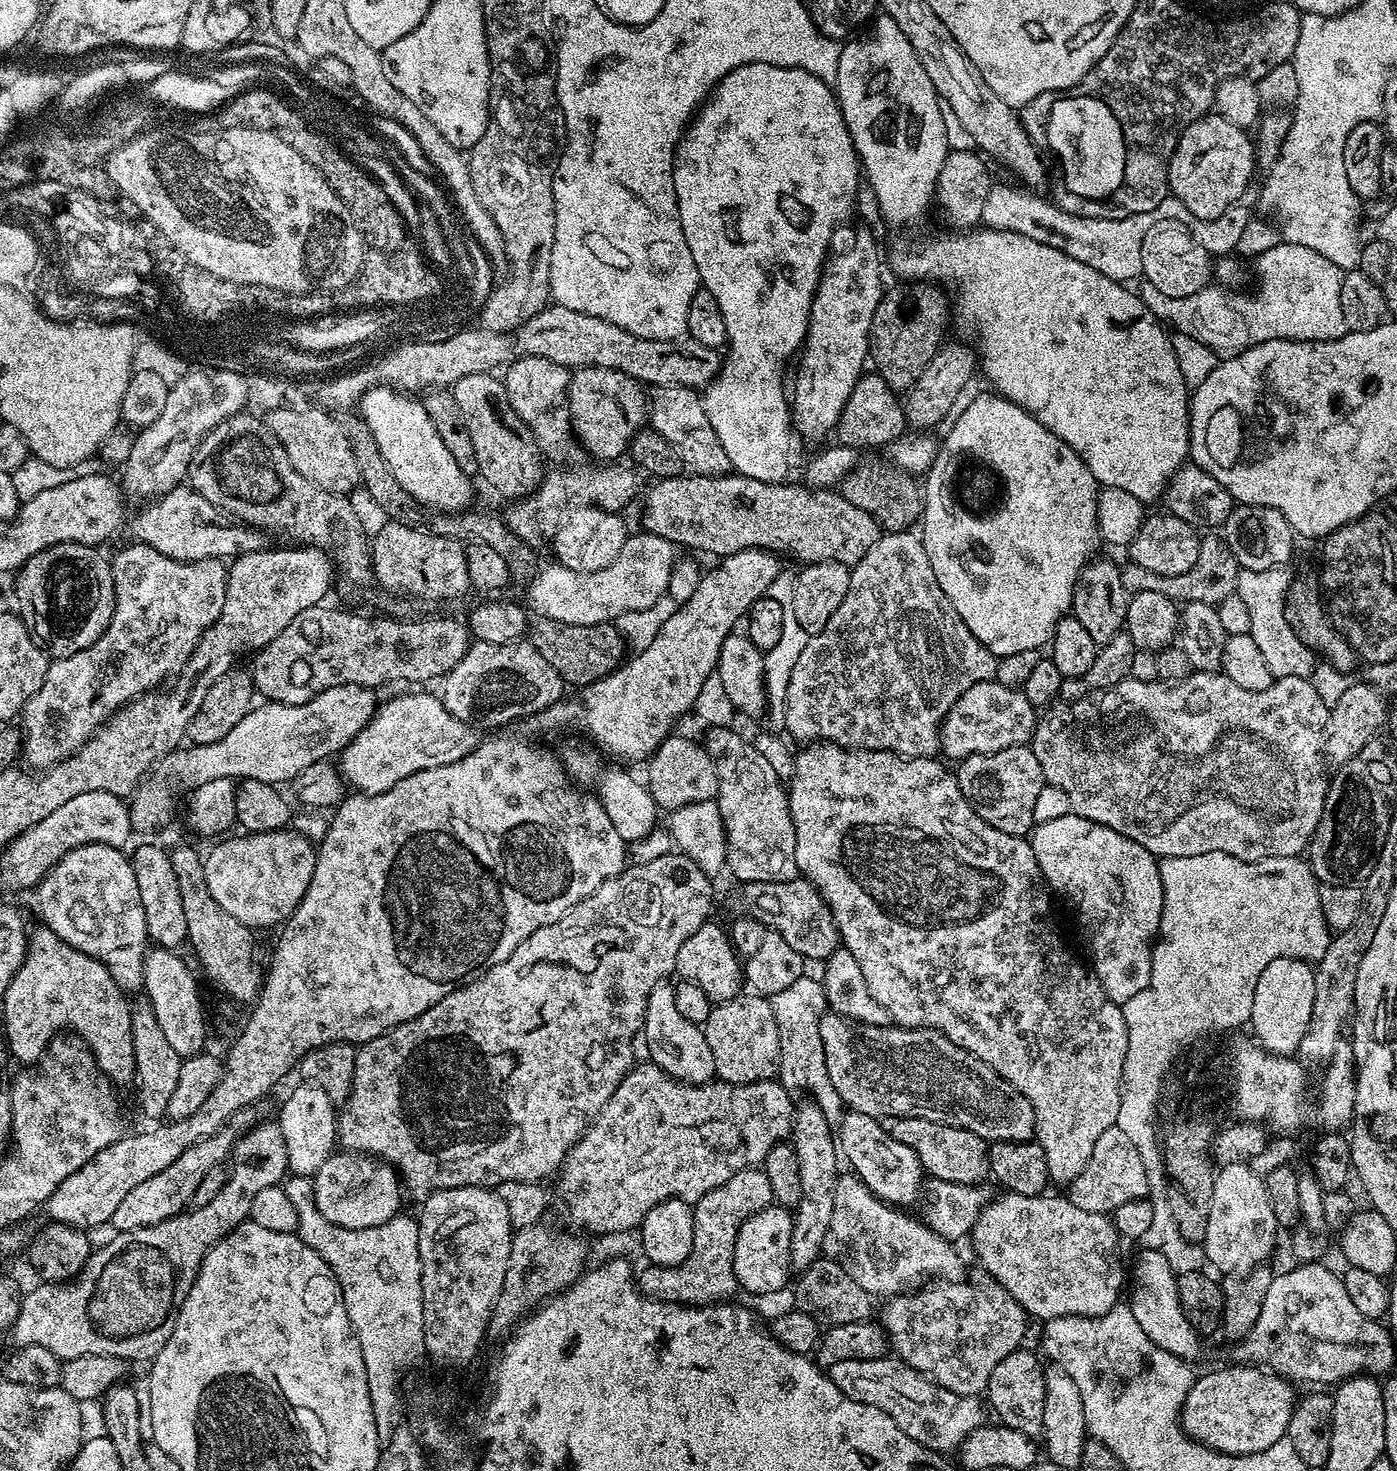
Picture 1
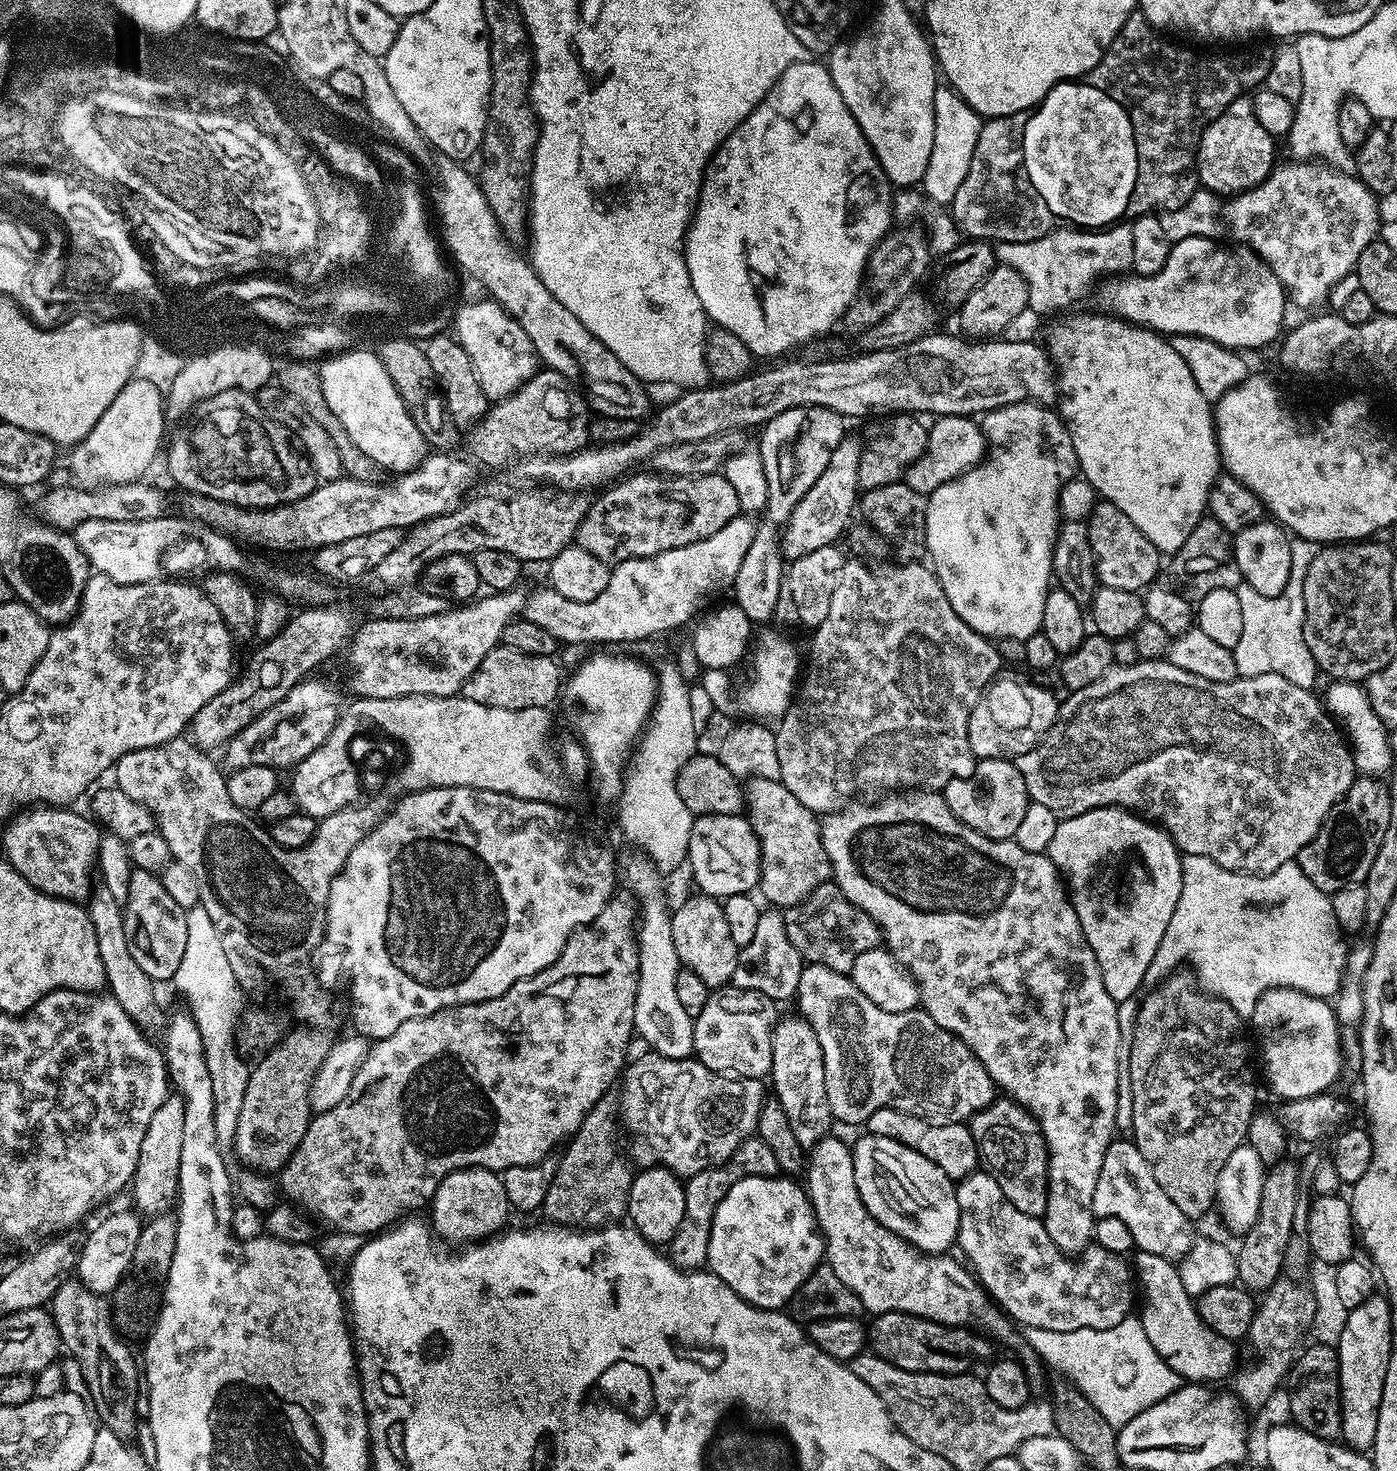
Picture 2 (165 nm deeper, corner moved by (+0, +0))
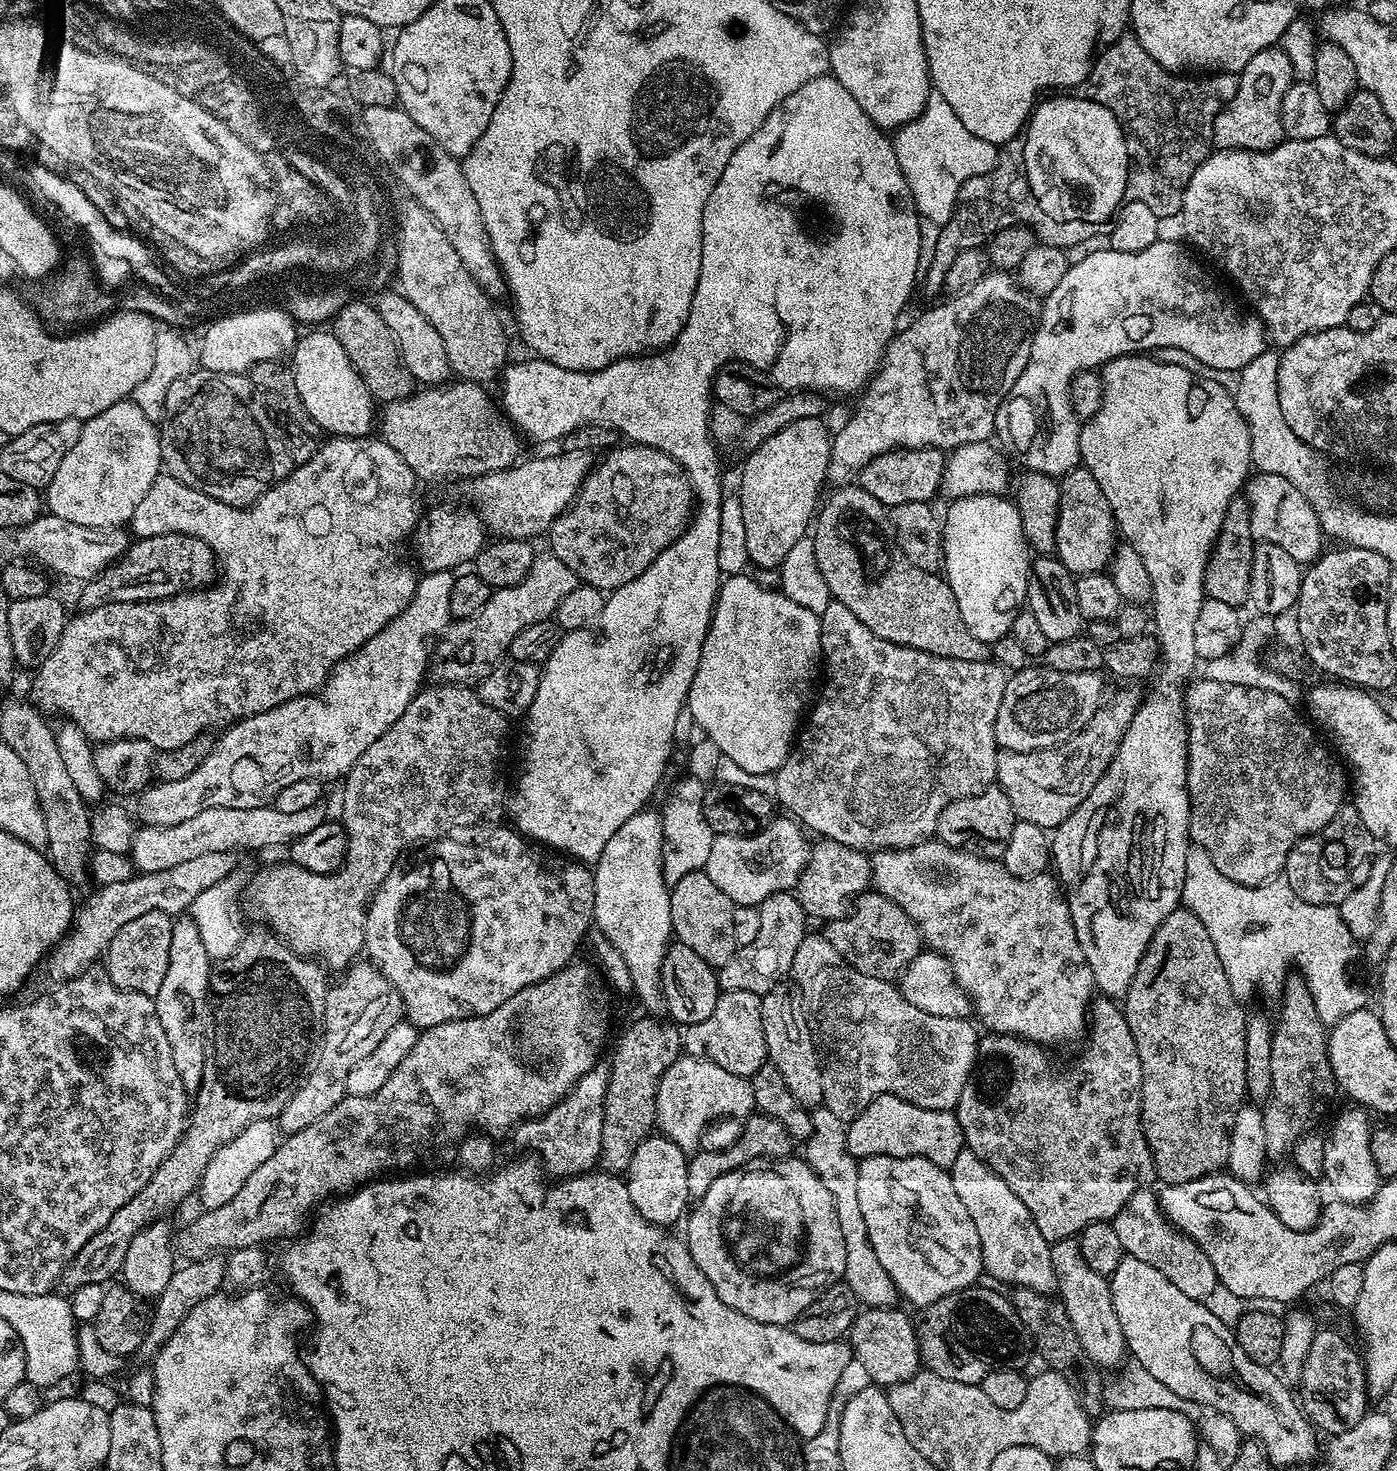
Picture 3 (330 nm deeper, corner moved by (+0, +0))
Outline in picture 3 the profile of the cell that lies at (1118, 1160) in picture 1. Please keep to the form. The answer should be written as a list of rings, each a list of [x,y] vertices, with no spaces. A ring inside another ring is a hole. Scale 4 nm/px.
[[[1152,1190],[1135,1192],[1127,1206],[1111,1221],[1114,1230],[1118,1230],[1118,1239],[1122,1242],[1125,1253],[1154,1266],[1154,1269],[1164,1274],[1187,1297],[1206,1301],[1218,1285],[1214,1266],[1210,1266],[1210,1258],[1206,1258],[1206,1254],[1190,1236],[1170,1227],[1164,1219],[1157,1193],[1148,1191]]]

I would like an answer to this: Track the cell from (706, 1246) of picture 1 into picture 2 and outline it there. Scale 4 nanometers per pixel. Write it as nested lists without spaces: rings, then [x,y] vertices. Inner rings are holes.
[[[754,1134],[734,1150],[734,1154],[724,1164],[702,1170],[694,1176],[687,1177],[684,1184],[684,1197],[686,1198],[686,1214],[682,1218],[682,1226],[678,1226],[678,1234],[672,1239],[670,1245],[670,1259],[673,1264],[685,1270],[700,1270],[707,1265],[708,1247],[710,1246],[710,1228],[714,1222],[714,1210],[734,1186],[736,1182],[747,1176],[778,1176],[781,1175],[778,1161],[770,1146]]]

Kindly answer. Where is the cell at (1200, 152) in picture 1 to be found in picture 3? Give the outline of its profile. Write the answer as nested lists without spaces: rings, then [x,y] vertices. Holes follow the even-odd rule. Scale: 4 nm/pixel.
[[[1279,46],[1254,54],[1239,73],[1236,96],[1214,118],[1212,142],[1217,149],[1237,148],[1251,152],[1265,152],[1286,139],[1282,126],[1282,98],[1294,82],[1290,60]]]

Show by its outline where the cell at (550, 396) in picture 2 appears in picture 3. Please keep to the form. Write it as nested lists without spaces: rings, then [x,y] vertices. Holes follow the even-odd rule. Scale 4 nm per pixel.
[[[460,380],[447,386],[424,386],[413,391],[412,395],[394,400],[383,405],[378,416],[379,435],[410,466],[410,470],[421,481],[424,480],[456,480],[459,476],[475,478],[487,472],[499,472],[505,466],[517,463],[520,452],[520,440],[517,429],[511,423],[499,424],[492,413],[492,400],[483,383],[471,380]]]

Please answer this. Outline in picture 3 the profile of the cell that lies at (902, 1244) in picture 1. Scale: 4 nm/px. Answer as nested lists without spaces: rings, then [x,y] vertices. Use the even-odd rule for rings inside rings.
[[[826,1107],[811,1109],[812,1133],[803,1145],[803,1155],[808,1164],[822,1178],[822,1186],[830,1190],[834,1198],[834,1206],[838,1210],[838,1222],[842,1226],[842,1238],[846,1238],[846,1270],[843,1283],[854,1290],[857,1301],[870,1308],[891,1308],[897,1303],[896,1284],[886,1274],[885,1267],[874,1254],[874,1246],[868,1237],[866,1222],[862,1218],[862,1210],[858,1207],[858,1170],[856,1157],[850,1154],[846,1146],[846,1124]]]

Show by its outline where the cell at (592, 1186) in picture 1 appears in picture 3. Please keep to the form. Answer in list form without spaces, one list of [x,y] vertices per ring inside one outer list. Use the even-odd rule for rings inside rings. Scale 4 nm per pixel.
[[[681,1054],[662,1074],[656,1095],[656,1128],[669,1136],[684,1153],[691,1154],[701,1147],[700,1139],[711,1120],[733,1116],[737,1122],[757,1111],[751,1079],[730,1074],[709,1060]]]

